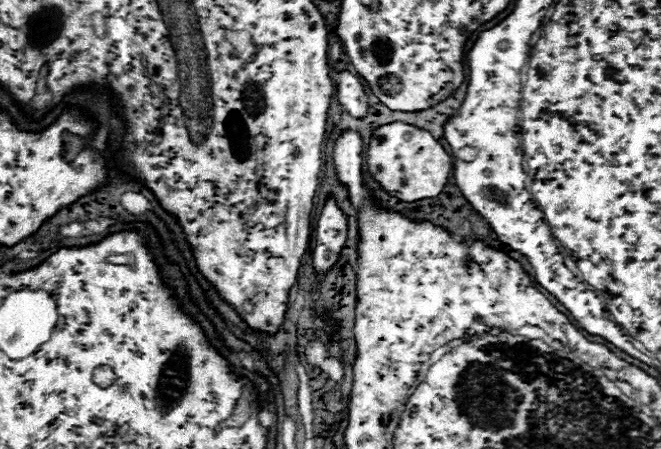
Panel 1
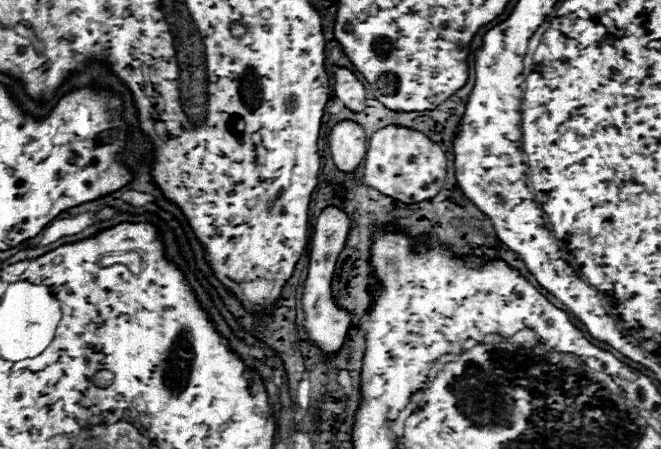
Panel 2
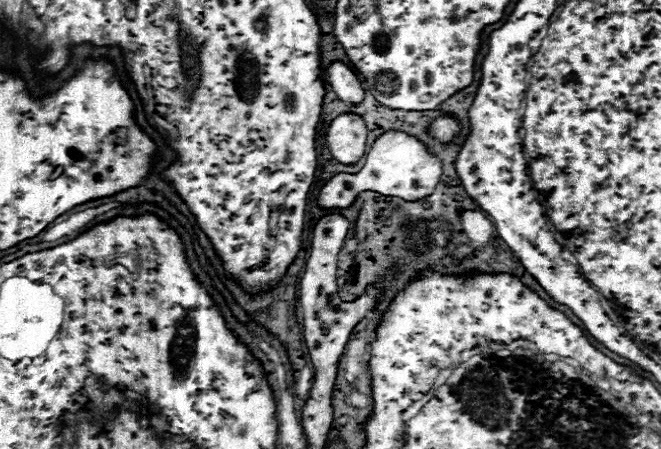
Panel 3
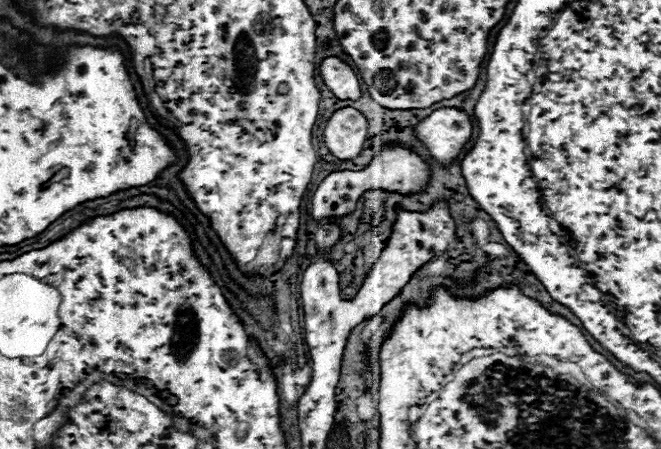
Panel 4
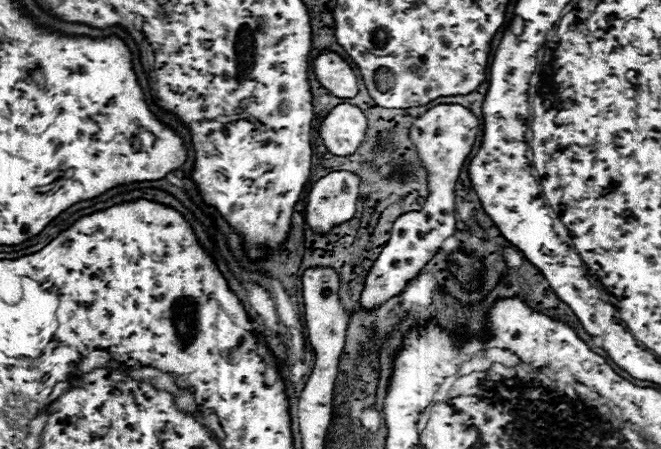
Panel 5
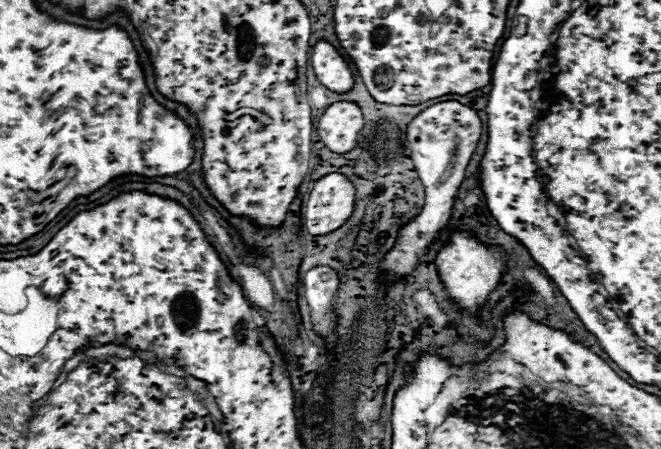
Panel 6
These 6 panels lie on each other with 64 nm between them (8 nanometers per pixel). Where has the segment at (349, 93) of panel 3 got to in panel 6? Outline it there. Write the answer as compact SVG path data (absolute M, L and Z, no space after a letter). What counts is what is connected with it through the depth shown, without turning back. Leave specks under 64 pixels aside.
M318 40L312 46L310 64L320 84L330 88L332 92L348 92L348 88L352 88L354 80L348 64L338 54L338 50L326 40Z

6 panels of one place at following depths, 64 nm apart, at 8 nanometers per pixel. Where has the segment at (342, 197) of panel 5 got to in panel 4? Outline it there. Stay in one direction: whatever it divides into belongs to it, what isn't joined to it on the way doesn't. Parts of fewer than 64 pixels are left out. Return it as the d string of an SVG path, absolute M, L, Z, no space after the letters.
M400 146L384 148L384 152L380 152L380 156L374 156L372 164L364 170L330 172L314 190L312 218L316 222L326 222L326 220L332 220L332 218L344 218L346 214L354 212L356 200L362 196L364 190L370 190L370 188L384 188L384 190L390 190L390 192L410 194L410 192L424 190L428 180L430 180L430 166L418 154L410 152L408 148L400 148Z

